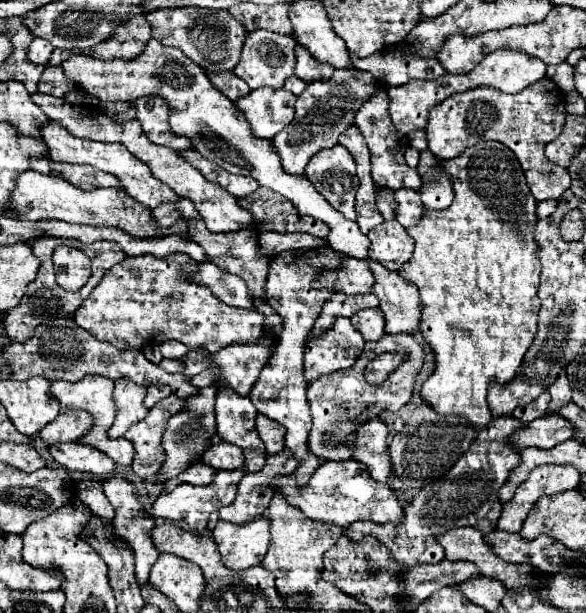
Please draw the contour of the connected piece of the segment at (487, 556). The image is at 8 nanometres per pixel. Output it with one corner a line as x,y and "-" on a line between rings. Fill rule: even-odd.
473,527
453,529
445,535
439,535
437,541
443,545
445,557
449,561
471,561
481,569
485,577
501,579
499,571
515,571
515,565
499,559
483,541
483,533

